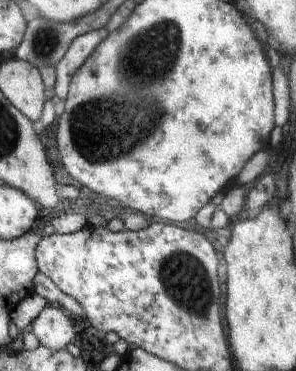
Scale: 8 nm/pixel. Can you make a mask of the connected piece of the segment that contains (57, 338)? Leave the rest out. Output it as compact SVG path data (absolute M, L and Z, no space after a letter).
M46 306L31 324L33 334L45 348L63 350L75 343L77 335L71 319L65 315L59 306Z

